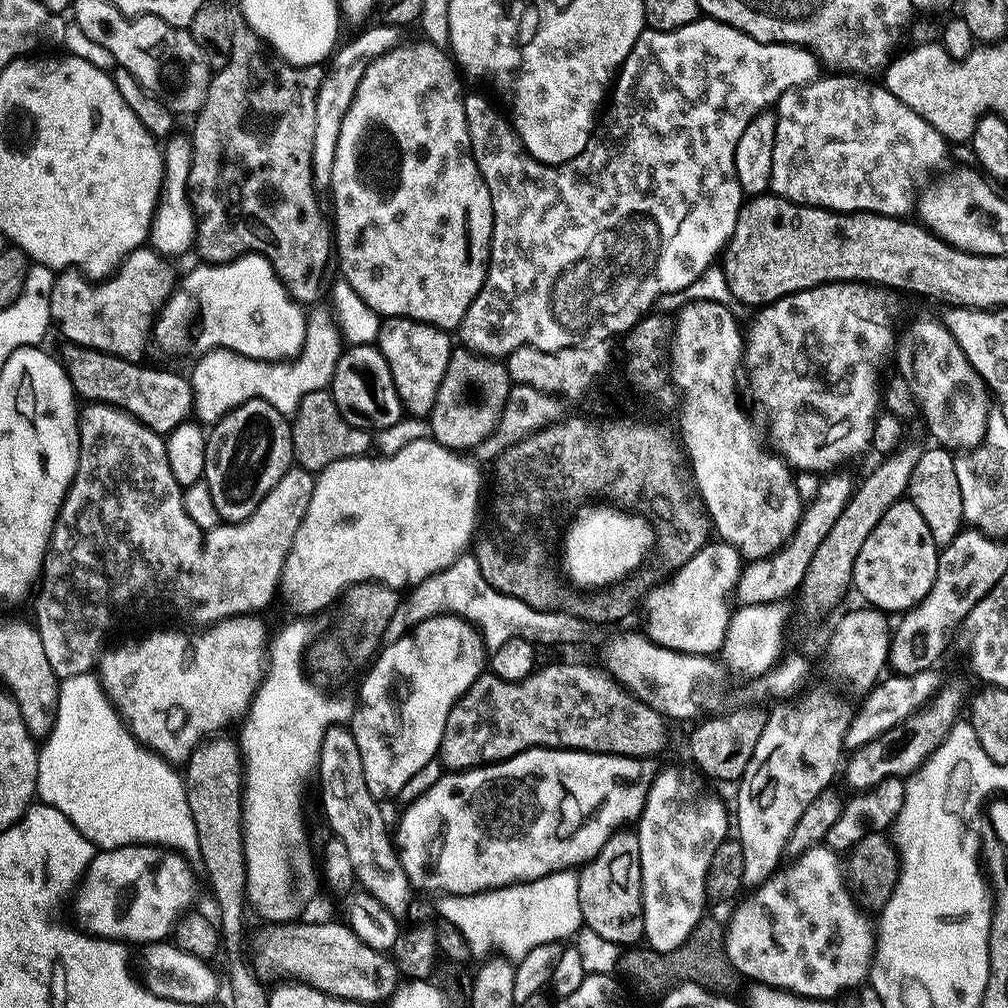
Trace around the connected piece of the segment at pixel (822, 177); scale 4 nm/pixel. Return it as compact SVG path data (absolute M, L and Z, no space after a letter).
M824 74L819 79L803 84L801 88L791 88L788 92L782 93L780 99L776 101L774 105L776 133L774 134L771 191L782 198L793 200L795 204L809 204L815 208L828 208L831 212L873 212L878 216L907 217L908 211L911 208L913 211L917 207L918 193L921 191L920 183L935 168L943 166L944 159L948 156L948 148L950 148L949 141L945 140L944 135L938 130L934 130L934 126L930 126L930 122L926 122L926 118L914 114L914 110L910 110L910 106L906 106L906 102L898 102L898 98L894 98L894 94L890 94L890 90L886 90L883 83L871 84L868 78L861 78L856 74L832 75L836 76Z

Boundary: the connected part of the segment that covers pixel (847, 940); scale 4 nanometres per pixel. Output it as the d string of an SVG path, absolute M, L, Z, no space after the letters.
M817 846L795 857L788 869L777 871L755 889L726 920L724 949L745 981L783 989L807 1000L835 1001L835 996L869 979L876 933L869 913L857 904L848 886L842 860L827 846Z

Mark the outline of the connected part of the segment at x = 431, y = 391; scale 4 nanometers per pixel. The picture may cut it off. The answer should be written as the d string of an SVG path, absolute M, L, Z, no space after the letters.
M405 316L381 319L376 344L382 358L386 358L386 366L390 366L398 398L409 417L428 418L432 415L434 398L438 398L438 386L442 386L442 374L446 374L446 366L454 351L454 340L452 344L448 336L451 335L445 329L435 328Z

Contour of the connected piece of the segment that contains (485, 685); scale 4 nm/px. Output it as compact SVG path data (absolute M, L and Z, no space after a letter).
M548 664L537 667L526 678L521 680L499 680L491 674L481 675L458 698L456 705L450 710L450 718L446 718L446 730L442 734L442 742L438 753L439 763L445 764L448 770L463 770L466 768L479 768L481 764L494 764L497 760L508 760L511 756L517 756L525 752L527 748L562 748L573 752L606 752L609 756L635 756L637 758L649 758L656 756L668 744L669 721L661 716L658 710L646 706L637 696L632 695L621 686L618 681L612 679L607 671L595 672L584 664Z

